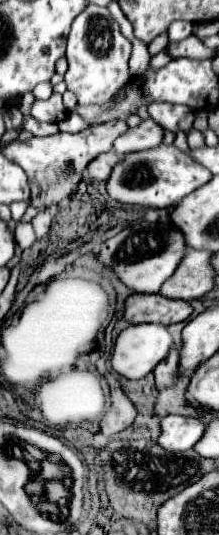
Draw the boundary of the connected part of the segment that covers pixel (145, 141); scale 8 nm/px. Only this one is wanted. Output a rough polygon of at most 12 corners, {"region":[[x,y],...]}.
{"region":[[152,118],[114,142],[118,154],[160,146],[164,128]]}

